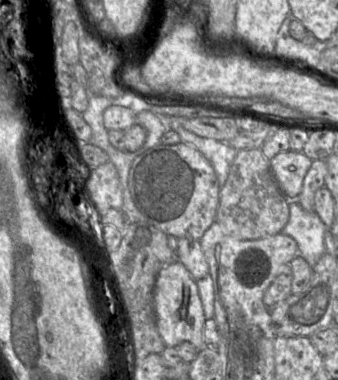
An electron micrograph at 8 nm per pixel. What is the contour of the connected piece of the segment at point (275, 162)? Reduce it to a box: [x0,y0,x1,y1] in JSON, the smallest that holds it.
[270,150,312,198]

